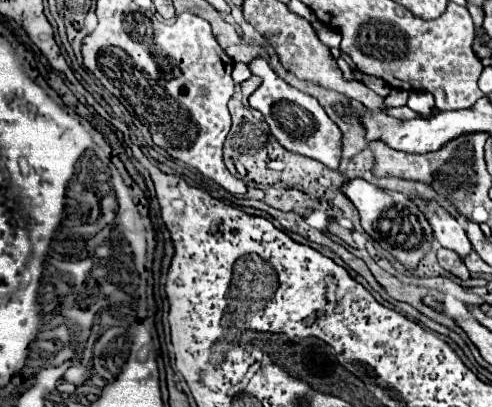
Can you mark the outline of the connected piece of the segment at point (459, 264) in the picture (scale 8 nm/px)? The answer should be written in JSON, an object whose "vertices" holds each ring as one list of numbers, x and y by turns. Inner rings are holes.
{"vertices":[[440,247,440,249,438,249,438,263,440,263,446,271,450,271,452,275,456,275,458,279,464,279,464,281,466,281,466,279,470,277,464,261,460,259,460,255,456,255,456,251,450,251,450,249]]}

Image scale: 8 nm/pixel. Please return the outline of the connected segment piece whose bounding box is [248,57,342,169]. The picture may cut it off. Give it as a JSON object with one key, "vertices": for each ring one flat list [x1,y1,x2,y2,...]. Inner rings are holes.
{"vertices":[[257,57,248,64,248,67,253,75,262,77,262,85,250,95,250,107,258,109,264,115,278,143,292,153,300,153,304,157,324,163,330,169,338,169,340,153,342,153,340,131,336,123,326,115,322,105,308,93,302,93,290,87,286,81,282,81,264,59]]}

